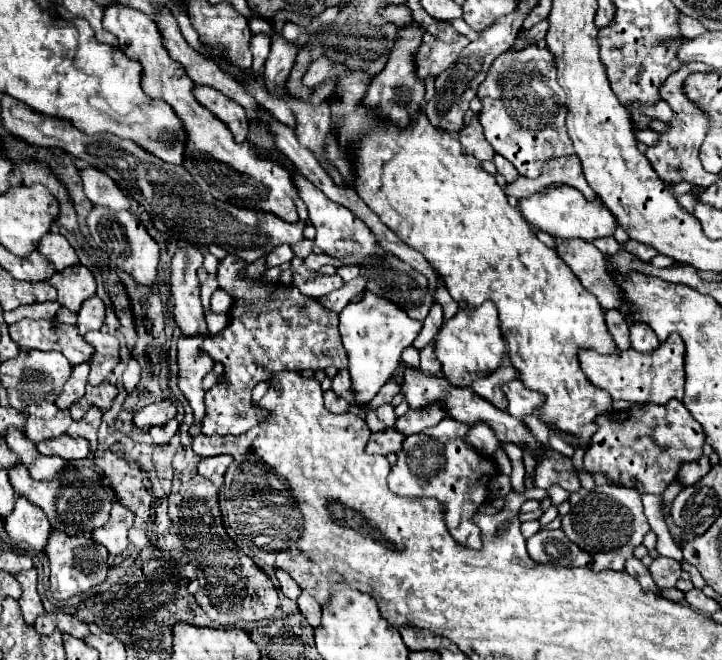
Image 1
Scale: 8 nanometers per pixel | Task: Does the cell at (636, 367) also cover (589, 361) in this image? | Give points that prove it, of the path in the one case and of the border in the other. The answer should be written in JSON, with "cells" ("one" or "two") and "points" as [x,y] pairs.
{"cells":"one","points":[[613,367]]}

